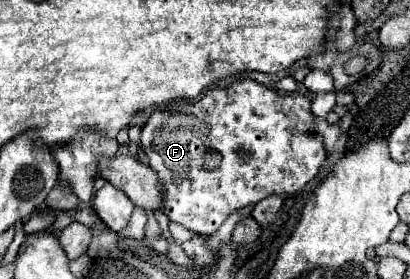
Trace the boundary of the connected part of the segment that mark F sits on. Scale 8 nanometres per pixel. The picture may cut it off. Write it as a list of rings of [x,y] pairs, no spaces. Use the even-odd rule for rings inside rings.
[[[242,78],[242,82],[234,82],[228,88],[212,88],[206,90],[204,96],[200,100],[174,100],[168,102],[166,106],[158,108],[152,112],[152,116],[148,118],[146,126],[140,132],[140,146],[148,158],[148,166],[158,174],[158,180],[162,184],[162,212],[168,216],[170,222],[178,222],[182,226],[186,226],[188,230],[202,234],[202,236],[210,236],[218,230],[218,226],[236,210],[248,206],[248,204],[256,204],[262,198],[266,198],[268,194],[282,194],[282,196],[292,196],[298,190],[302,190],[320,170],[324,158],[326,158],[326,150],[322,144],[322,136],[318,136],[312,128],[312,112],[310,112],[310,98],[304,94],[290,94],[290,96],[278,96],[274,90],[266,88],[264,84],[254,82],[252,78]]]

